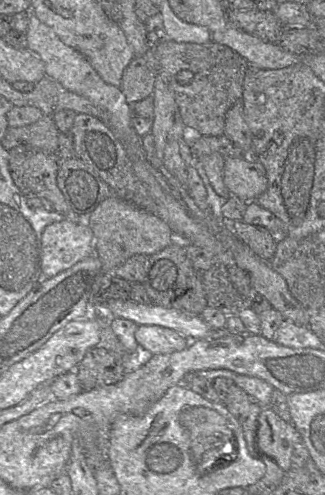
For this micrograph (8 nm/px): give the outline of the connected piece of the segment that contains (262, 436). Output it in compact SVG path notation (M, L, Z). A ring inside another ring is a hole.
M264 407L258 418L256 448L261 455L275 461L284 471L291 469L291 456L299 433L292 423L284 421L271 407Z

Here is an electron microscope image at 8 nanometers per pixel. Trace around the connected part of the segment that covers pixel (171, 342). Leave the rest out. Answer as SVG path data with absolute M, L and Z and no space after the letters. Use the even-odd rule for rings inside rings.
M139 325L135 339L141 349L152 355L181 351L191 342L179 332L158 325Z

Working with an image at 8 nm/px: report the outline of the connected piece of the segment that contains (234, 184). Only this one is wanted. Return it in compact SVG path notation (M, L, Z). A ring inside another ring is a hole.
M249 153L225 158L223 181L231 195L245 202L256 201L268 184L264 166Z

